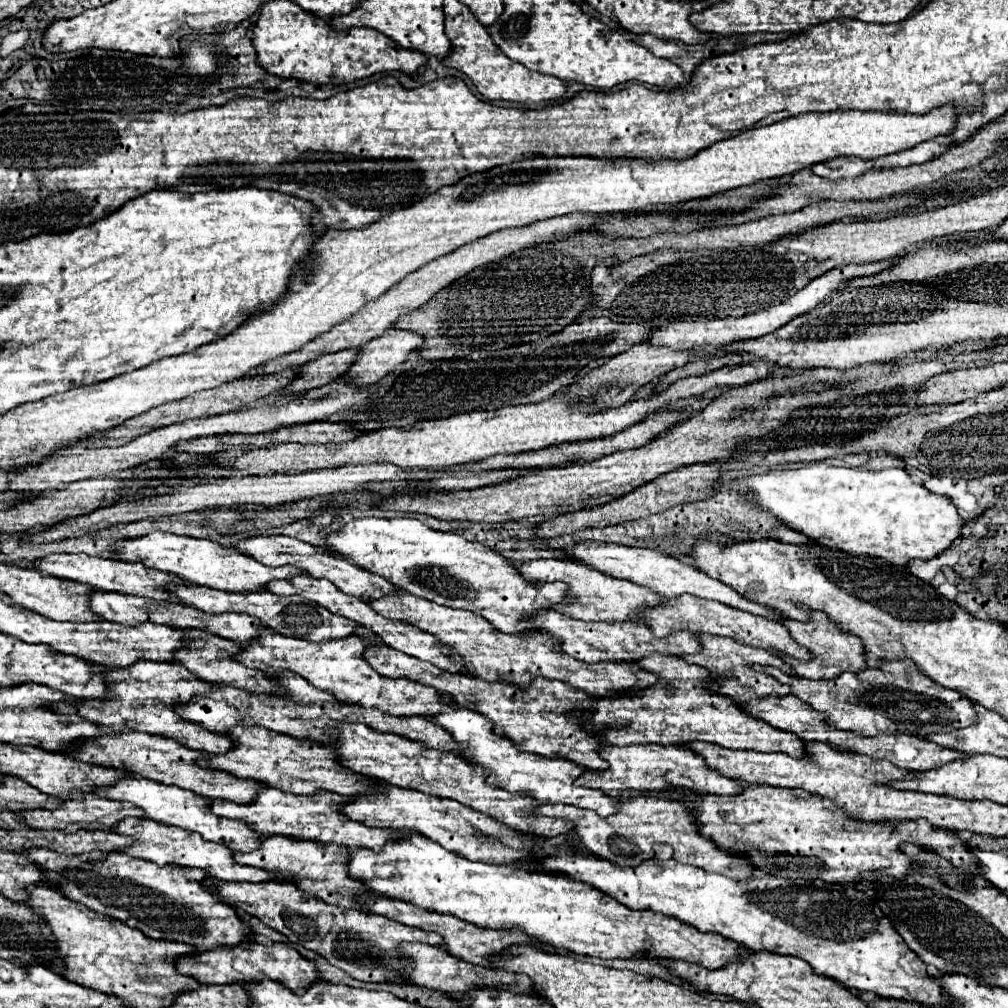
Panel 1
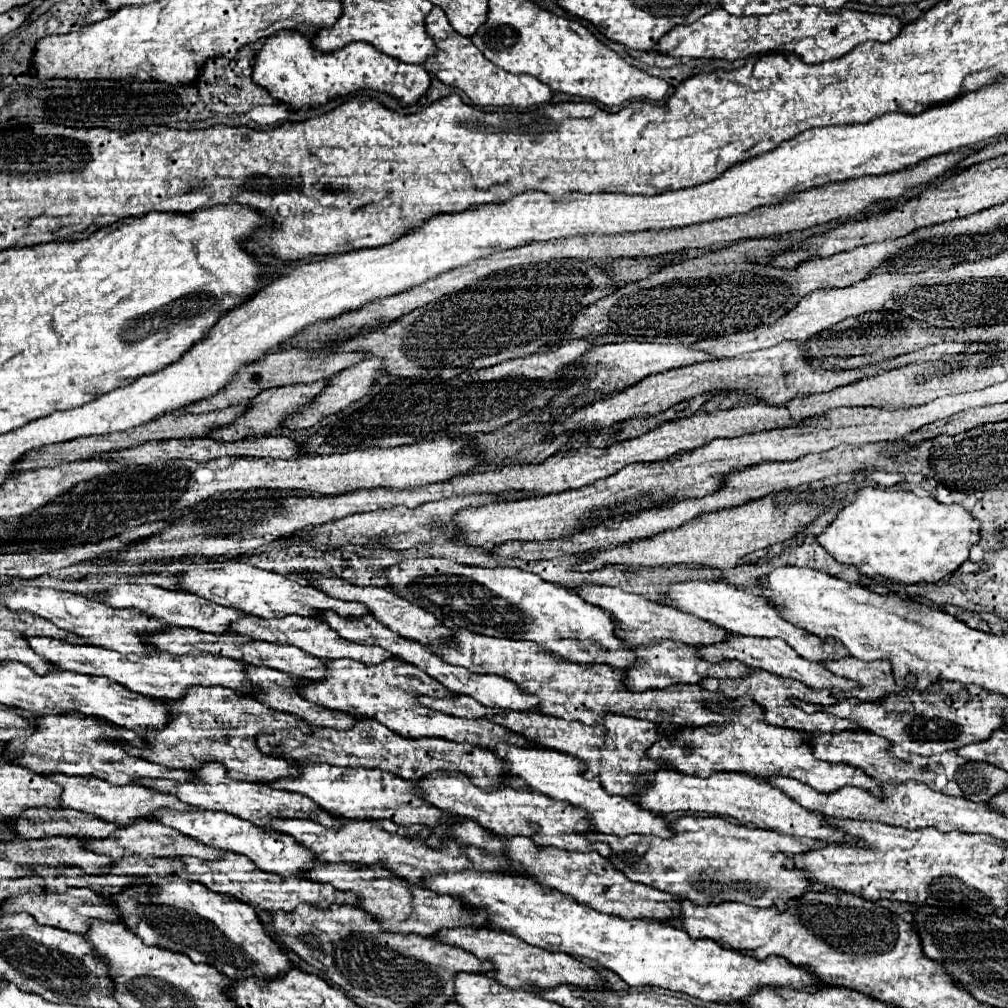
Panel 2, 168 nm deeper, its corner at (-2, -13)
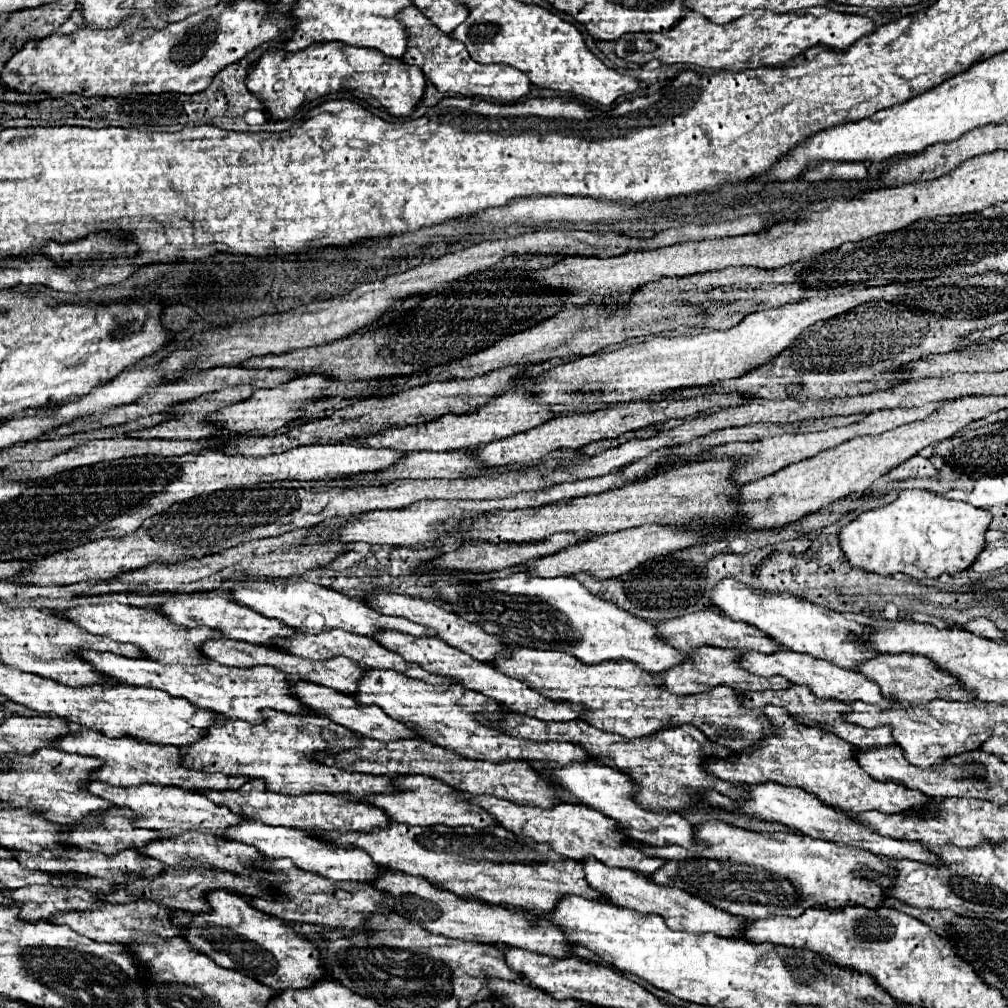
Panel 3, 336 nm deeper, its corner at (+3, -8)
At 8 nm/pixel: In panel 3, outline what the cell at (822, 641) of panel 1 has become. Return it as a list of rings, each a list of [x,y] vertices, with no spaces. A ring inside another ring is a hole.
[[[880,654],[868,662],[864,662],[862,666],[858,666],[858,670],[868,676],[870,680],[874,680],[884,696],[894,698],[894,702],[898,704],[928,704],[936,698],[940,700],[958,700],[958,702],[972,702],[976,700],[974,694],[970,694],[954,674],[948,674],[944,670],[940,670],[938,666],[934,666],[934,662],[930,662],[928,658],[916,656],[916,654]]]

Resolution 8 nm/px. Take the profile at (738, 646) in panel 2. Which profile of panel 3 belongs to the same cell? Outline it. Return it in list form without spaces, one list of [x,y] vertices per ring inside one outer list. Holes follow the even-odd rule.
[[[780,650],[776,654],[758,654],[758,652],[746,652],[742,656],[742,666],[746,666],[746,670],[750,670],[752,674],[758,676],[784,676],[788,678],[792,684],[804,684],[808,686],[818,698],[824,700],[838,700],[838,702],[868,702],[868,704],[876,704],[882,708],[892,708],[894,700],[890,700],[888,696],[880,696],[880,686],[872,680],[868,680],[864,674],[860,672],[852,672],[852,670],[842,670],[840,666],[832,664],[832,662],[824,662],[820,658],[808,656],[808,654],[798,654],[798,652],[790,652],[790,650]]]

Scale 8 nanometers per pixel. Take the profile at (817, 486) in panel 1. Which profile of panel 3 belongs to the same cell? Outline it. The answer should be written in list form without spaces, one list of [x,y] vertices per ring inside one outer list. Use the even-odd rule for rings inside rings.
[[[904,490],[900,492],[896,502],[864,512],[852,524],[844,526],[844,530],[840,532],[840,546],[850,564],[868,572],[876,572],[882,576],[902,572],[910,578],[938,578],[942,574],[962,572],[974,564],[976,556],[986,548],[986,530],[990,522],[992,514],[988,510],[974,508],[968,502],[948,500],[926,490]]]

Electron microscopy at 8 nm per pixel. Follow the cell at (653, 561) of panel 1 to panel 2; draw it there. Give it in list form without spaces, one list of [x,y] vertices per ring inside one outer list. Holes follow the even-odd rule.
[[[679,581],[679,583],[671,583],[665,595],[671,601],[671,605],[679,611],[697,615],[699,619],[705,619],[709,623],[715,623],[717,627],[727,629],[729,633],[741,633],[753,637],[779,637],[787,645],[791,645],[801,657],[807,657],[811,661],[827,661],[827,659],[849,655],[843,651],[841,643],[835,643],[833,639],[817,639],[805,629],[791,625],[771,607],[771,603],[767,603],[759,595],[749,593],[745,589],[737,589],[721,581]]]

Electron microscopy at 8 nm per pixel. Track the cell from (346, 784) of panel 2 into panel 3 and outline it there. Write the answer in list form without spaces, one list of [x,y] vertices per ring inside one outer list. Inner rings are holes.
[[[410,776],[410,778],[394,778],[392,784],[400,788],[400,794],[368,796],[368,802],[386,810],[386,814],[396,822],[404,822],[410,826],[442,824],[442,826],[452,826],[452,828],[458,828],[458,826],[488,828],[488,826],[498,824],[494,816],[490,816],[486,810],[482,810],[480,806],[470,802],[470,798],[472,798],[470,794],[452,788],[442,780],[436,780],[430,776]]]

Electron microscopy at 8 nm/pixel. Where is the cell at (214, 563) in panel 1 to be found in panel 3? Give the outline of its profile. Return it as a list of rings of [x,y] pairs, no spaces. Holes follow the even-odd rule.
[[[250,580],[250,582],[236,582],[236,586],[238,588],[232,592],[236,602],[250,606],[252,610],[260,612],[266,618],[276,618],[276,620],[286,622],[288,626],[292,626],[300,632],[308,632],[308,634],[320,634],[324,630],[342,628],[346,632],[354,632],[360,636],[372,636],[382,630],[396,630],[396,632],[410,634],[416,638],[418,636],[424,636],[424,638],[436,636],[436,630],[432,630],[432,628],[424,628],[406,618],[380,614],[380,612],[372,610],[370,606],[366,606],[362,600],[350,598],[342,592],[336,592],[332,588],[318,586],[312,582],[288,582],[288,584],[276,582],[274,584],[270,580]]]

